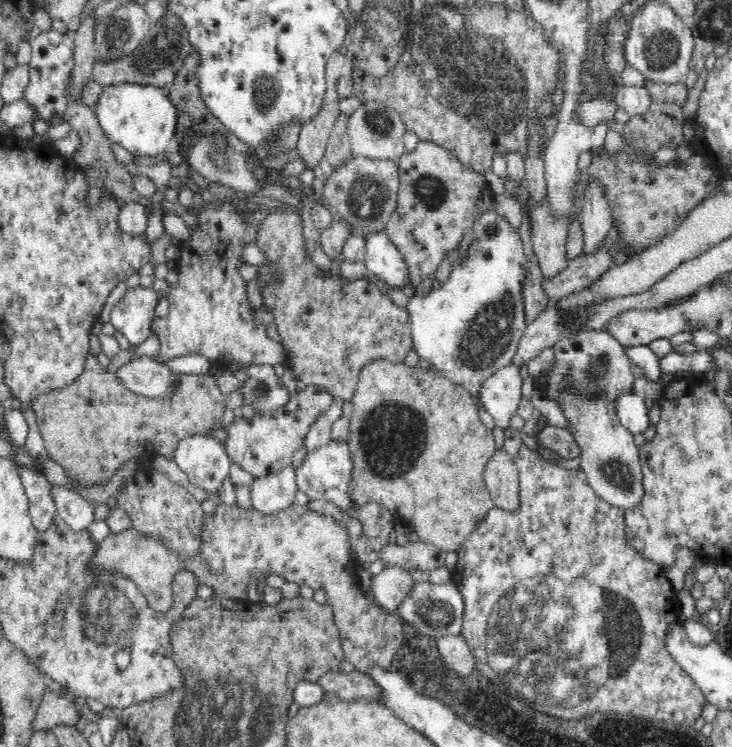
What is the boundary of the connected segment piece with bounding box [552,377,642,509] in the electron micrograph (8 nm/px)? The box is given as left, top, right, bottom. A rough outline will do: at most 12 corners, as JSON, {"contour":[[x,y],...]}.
{"contour":[[570,377],[552,398],[580,470],[618,508],[640,501],[640,457],[614,400]]}

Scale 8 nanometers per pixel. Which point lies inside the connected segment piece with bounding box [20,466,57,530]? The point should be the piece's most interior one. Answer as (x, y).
(42, 507)

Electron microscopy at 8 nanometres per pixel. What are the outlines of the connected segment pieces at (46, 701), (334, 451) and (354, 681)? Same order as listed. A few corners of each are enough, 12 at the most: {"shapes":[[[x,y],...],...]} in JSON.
{"shapes":[[[45,689],[34,729],[74,727],[80,713],[74,704]],[[348,440],[308,451],[295,469],[309,500],[355,506]],[[363,670],[330,671],[316,678],[343,700],[380,701],[380,689]]]}

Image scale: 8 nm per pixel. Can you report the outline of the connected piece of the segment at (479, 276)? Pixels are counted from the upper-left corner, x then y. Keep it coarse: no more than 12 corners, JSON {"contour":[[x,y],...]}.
{"contour":[[477,213],[450,278],[405,309],[413,348],[472,394],[526,332],[526,249]]}

